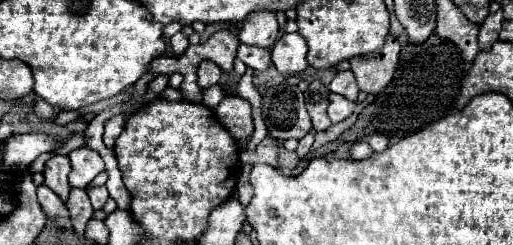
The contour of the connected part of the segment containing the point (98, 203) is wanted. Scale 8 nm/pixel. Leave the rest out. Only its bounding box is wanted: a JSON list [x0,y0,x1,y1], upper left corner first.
[88,186,110,210]

